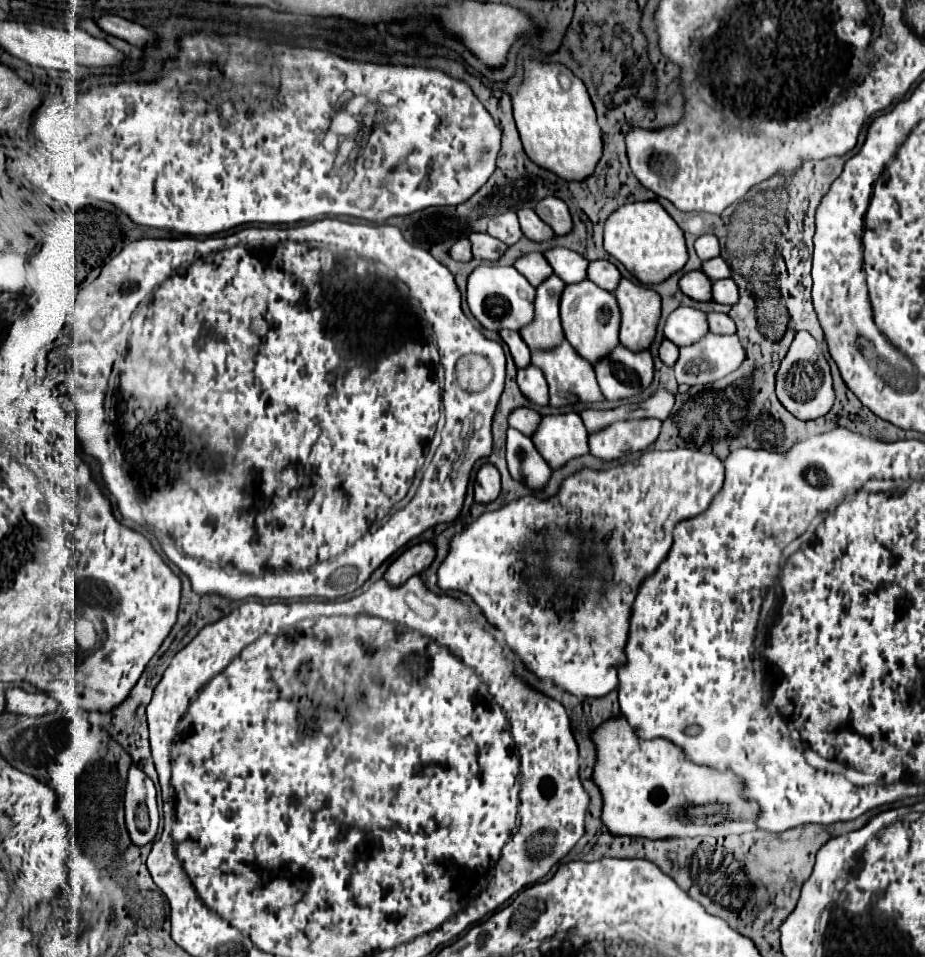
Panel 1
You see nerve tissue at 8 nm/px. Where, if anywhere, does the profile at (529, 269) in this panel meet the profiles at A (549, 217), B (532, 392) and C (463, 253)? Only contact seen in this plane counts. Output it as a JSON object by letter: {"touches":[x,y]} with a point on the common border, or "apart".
{"A":"apart","B":"apart","C":"apart"}

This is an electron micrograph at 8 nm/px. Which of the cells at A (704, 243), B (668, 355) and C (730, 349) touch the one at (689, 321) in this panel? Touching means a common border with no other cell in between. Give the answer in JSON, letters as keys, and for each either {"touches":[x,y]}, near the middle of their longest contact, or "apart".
{"A":"apart","B":{"touches":[672,342]},"C":{"touches":[695,342]}}

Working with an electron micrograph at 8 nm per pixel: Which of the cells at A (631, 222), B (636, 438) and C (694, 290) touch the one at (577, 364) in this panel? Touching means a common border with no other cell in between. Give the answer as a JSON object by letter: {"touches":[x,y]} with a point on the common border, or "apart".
{"A":"apart","B":"apart","C":"apart"}

